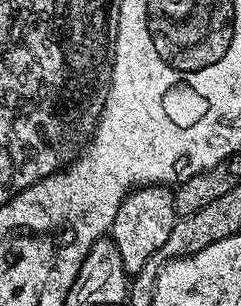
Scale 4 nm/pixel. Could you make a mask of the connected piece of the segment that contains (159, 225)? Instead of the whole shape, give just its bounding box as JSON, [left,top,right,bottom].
[110,185,178,277]

